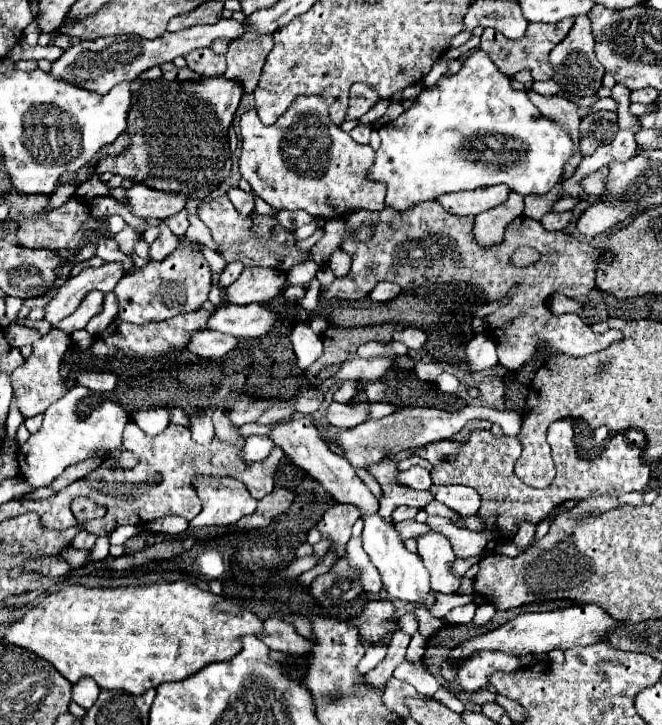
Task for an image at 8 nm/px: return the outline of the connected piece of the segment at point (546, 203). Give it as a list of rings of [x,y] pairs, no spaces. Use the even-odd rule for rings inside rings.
[[[557,185],[555,189],[551,189],[545,197],[531,197],[531,199],[525,199],[525,213],[527,217],[535,219],[535,221],[541,221],[543,215],[551,213],[553,209],[553,203],[559,201],[559,193],[561,193],[561,187]]]

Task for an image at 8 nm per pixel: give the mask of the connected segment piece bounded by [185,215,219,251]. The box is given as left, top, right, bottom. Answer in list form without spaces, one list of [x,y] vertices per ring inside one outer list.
[[[191,215],[189,217],[189,221],[191,221],[191,225],[189,225],[189,229],[187,229],[187,239],[195,239],[195,241],[199,241],[199,243],[203,243],[205,247],[209,247],[211,251],[217,251],[219,247],[217,247],[217,243],[213,241],[213,237],[211,237],[211,233],[207,231],[207,227],[199,221],[199,217],[197,215]]]

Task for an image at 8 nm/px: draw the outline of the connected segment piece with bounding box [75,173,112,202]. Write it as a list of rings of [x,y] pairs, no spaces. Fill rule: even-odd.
[[[95,173],[93,177],[81,184],[75,193],[79,201],[91,202],[97,196],[109,195],[112,188],[108,187],[104,182],[99,179],[99,174]],[[84,197],[84,198],[80,198]]]

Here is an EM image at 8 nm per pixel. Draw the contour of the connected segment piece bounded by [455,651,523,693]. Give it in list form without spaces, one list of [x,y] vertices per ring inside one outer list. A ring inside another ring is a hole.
[[[489,651],[483,655],[475,655],[475,659],[467,659],[467,663],[463,663],[463,667],[459,667],[459,671],[455,671],[455,677],[459,679],[459,683],[463,683],[463,689],[467,693],[485,689],[489,685],[489,677],[495,671],[503,671],[503,673],[515,673],[523,667],[523,663],[519,661],[519,657],[513,655],[503,655],[499,651]]]

